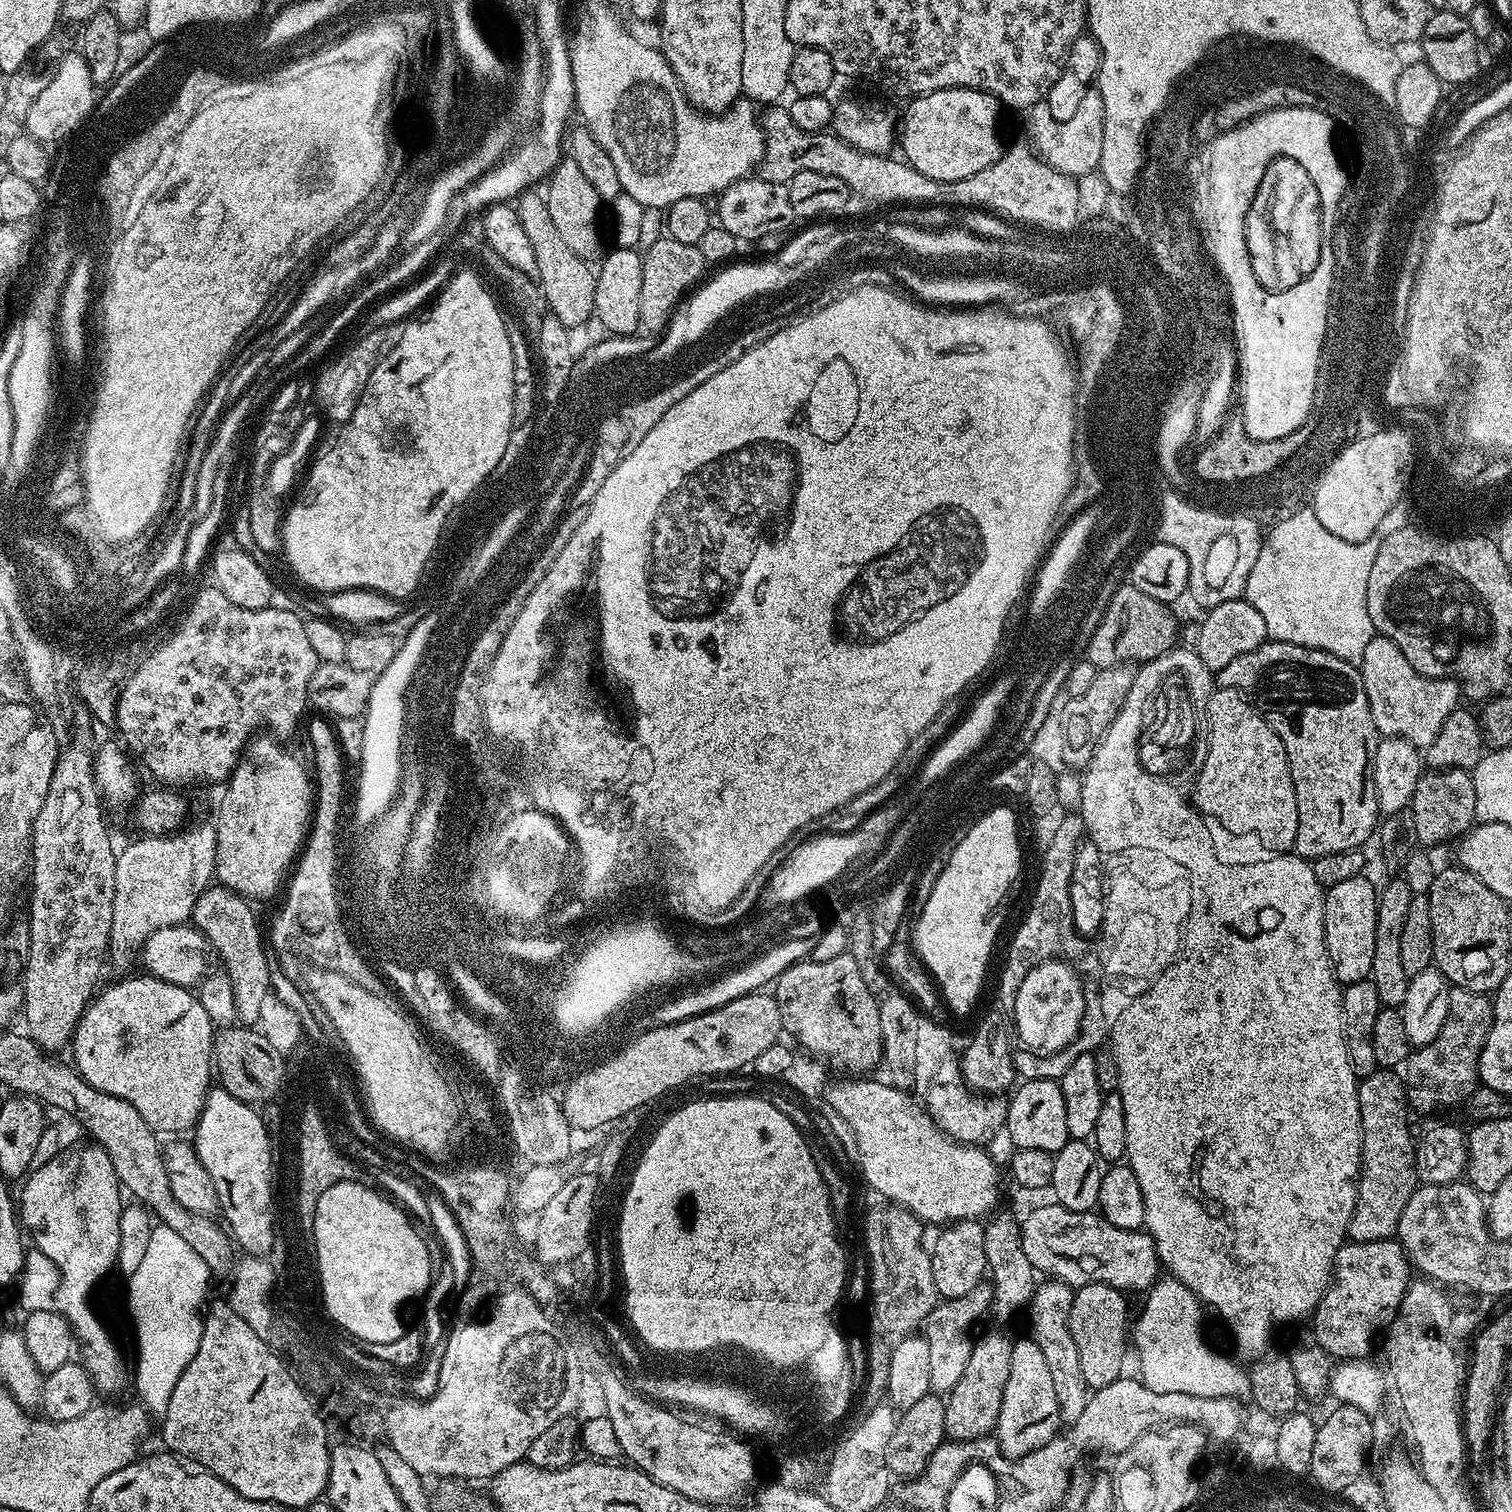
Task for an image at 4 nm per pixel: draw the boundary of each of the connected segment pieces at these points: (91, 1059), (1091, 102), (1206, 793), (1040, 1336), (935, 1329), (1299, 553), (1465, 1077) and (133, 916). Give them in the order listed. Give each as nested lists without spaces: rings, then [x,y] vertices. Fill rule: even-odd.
[[[147,974],[139,975],[132,976],[129,980],[122,980],[118,984],[110,985],[104,993],[101,991],[93,999],[92,1003],[88,1005],[85,1012],[80,1015],[80,1021],[76,1023],[70,1039],[70,1053],[72,1052],[73,1058],[76,1059],[74,1067],[79,1072],[80,1077],[92,1086],[94,1090],[100,1090],[114,1098],[122,1098],[130,1106],[134,1106],[134,1110],[148,1123],[148,1127],[157,1133],[184,1132],[187,1128],[189,1131],[200,1118],[200,1111],[204,1109],[204,1103],[208,1097],[208,1089],[211,1084],[210,1079],[206,1075],[206,1070],[208,1069],[208,1060],[212,1048],[211,1035],[214,1031],[214,1025],[212,1025],[211,1019],[213,1017],[210,1012],[203,1008],[199,995],[193,994],[189,989],[178,988],[173,984],[167,984],[164,980],[157,980],[155,977]]]
[[[1092,86],[1082,96],[1076,113],[1066,122],[1054,121],[1047,116],[1042,116],[1042,119],[1030,117],[1028,132],[1032,135],[1030,144],[1033,151],[1056,172],[1066,173],[1073,177],[1093,173],[1098,168],[1100,154],[1102,154],[1103,122],[1097,112],[1098,105],[1099,89]]]
[[[1233,688],[1213,689],[1207,716],[1207,754],[1193,784],[1193,804],[1201,815],[1218,821],[1230,833],[1256,836],[1274,854],[1291,851],[1297,838],[1297,799],[1281,740],[1260,712]]]
[[[1055,1278],[1045,1279],[1032,1293],[1032,1299],[1028,1302],[1026,1309],[1027,1335],[1038,1346],[1038,1350],[1042,1350],[1046,1367],[1050,1369],[1054,1395],[1058,1397],[1060,1418],[1065,1425],[1072,1424],[1085,1412],[1086,1402],[1090,1395],[1086,1378],[1082,1378],[1082,1362],[1078,1359],[1078,1346],[1074,1346],[1074,1334],[1070,1334],[1068,1329],[1073,1291],[1070,1284],[1063,1284]]]
[[[981,1282],[970,1294],[957,1300],[944,1300],[929,1314],[926,1321],[926,1339],[930,1348],[930,1388],[933,1393],[947,1394],[954,1386],[958,1386],[958,1378],[962,1378],[966,1370],[966,1362],[970,1362],[970,1350],[974,1343],[972,1327],[983,1318],[992,1307],[991,1283]]]
[[[1305,513],[1277,527],[1272,538],[1282,538],[1282,542],[1271,540],[1264,548],[1254,576],[1244,587],[1243,597],[1265,619],[1271,639],[1322,649],[1348,664],[1359,665],[1364,649],[1376,635],[1369,610],[1366,609],[1366,582],[1370,582],[1370,566],[1374,566],[1374,554],[1378,554],[1380,540],[1363,540],[1358,542],[1356,548],[1348,547],[1348,544],[1328,535],[1326,529],[1317,527],[1317,523],[1318,520]],[[1302,538],[1310,538],[1310,548],[1302,544],[1298,550],[1296,546],[1288,546],[1300,542]],[[1276,550],[1278,568],[1276,564],[1272,566],[1272,558],[1276,558],[1272,552]],[[1276,572],[1280,578],[1272,578]]]
[[[1449,987],[1450,1006],[1438,1038],[1425,1048],[1409,1051],[1402,1065],[1404,1091],[1413,1113],[1436,1112],[1451,1104],[1463,1105],[1470,1093],[1478,1087],[1480,1055],[1492,1025],[1492,1000],[1485,993],[1465,988]]]
[[[198,820],[168,836],[139,837],[136,846],[129,845],[120,852],[110,889],[109,965],[126,969],[150,934],[191,919],[194,902],[215,875],[216,830],[202,822]]]

